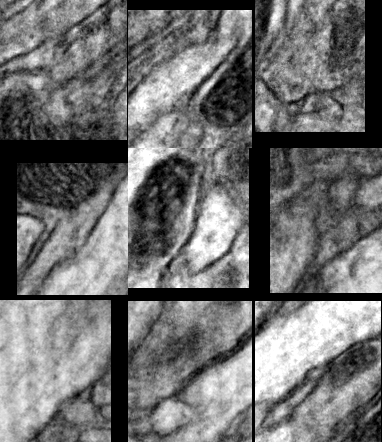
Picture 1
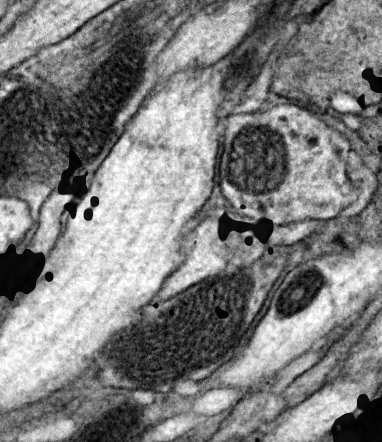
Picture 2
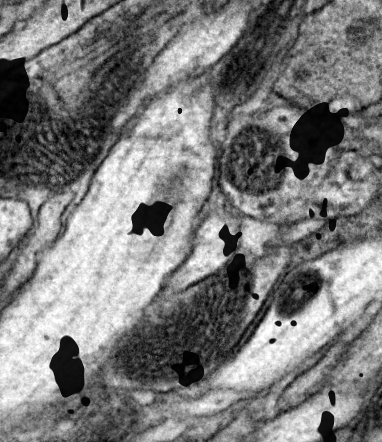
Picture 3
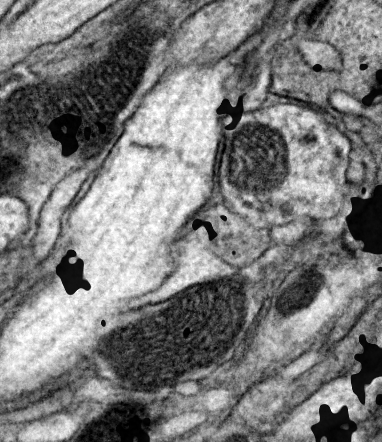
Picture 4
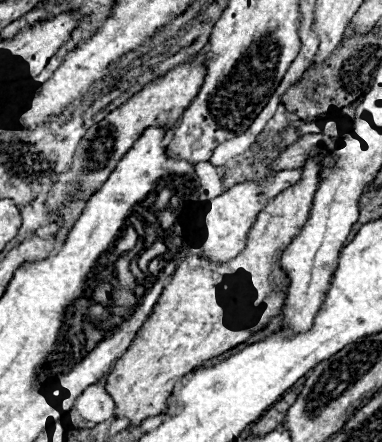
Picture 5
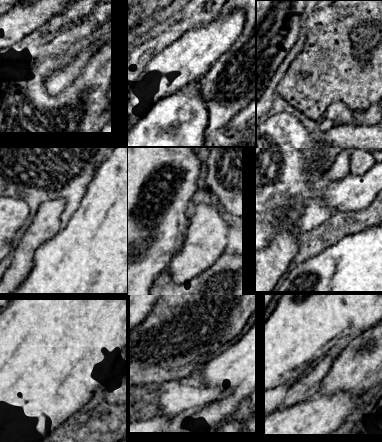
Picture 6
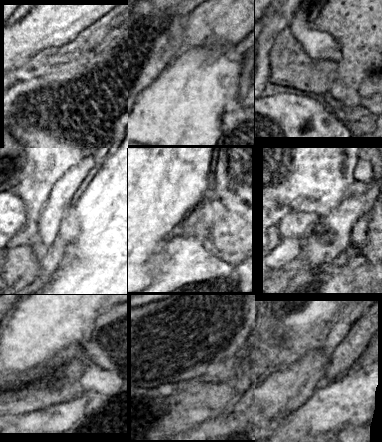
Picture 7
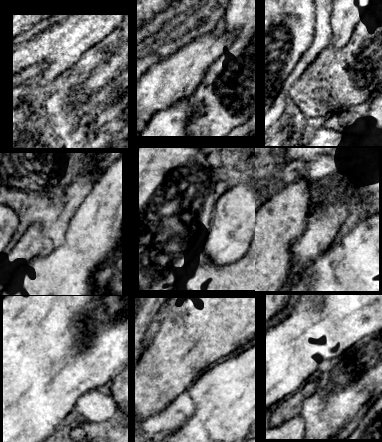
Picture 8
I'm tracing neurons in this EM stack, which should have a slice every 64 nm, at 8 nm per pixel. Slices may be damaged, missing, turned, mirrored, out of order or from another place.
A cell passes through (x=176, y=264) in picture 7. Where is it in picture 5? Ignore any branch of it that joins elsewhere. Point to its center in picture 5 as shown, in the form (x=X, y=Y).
(x=229, y=218)

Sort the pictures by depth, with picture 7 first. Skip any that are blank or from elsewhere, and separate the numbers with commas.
7, 4, 2, 3, 6, 1, 8, 5

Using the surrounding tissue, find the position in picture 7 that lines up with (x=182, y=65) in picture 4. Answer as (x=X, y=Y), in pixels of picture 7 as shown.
(x=181, y=62)

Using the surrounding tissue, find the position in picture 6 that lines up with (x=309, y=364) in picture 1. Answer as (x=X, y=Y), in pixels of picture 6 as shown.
(x=320, y=351)

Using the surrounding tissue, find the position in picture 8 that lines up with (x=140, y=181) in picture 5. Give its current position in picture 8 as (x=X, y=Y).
(x=151, y=175)

